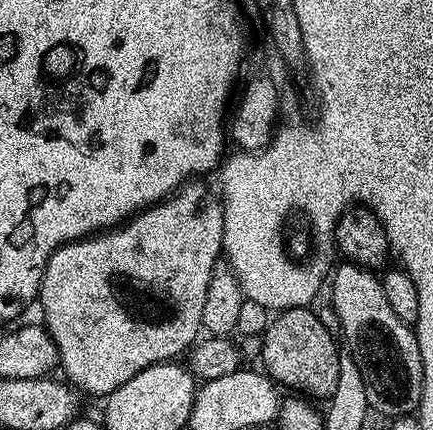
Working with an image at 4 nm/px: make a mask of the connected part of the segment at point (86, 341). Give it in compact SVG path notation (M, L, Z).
M195 179L181 186L170 197L158 201L156 205L149 206L141 213L136 213L134 217L110 231L100 231L92 236L82 237L79 241L68 241L57 251L53 251L39 284L37 305L43 308L42 324L59 352L59 365L61 373L62 369L64 373L62 376L80 394L92 393L99 399L106 398L108 393L117 391L117 387L121 387L121 383L129 383L129 379L133 379L133 375L145 371L145 367L159 365L162 361L174 362L176 359L182 358L187 350L200 340L203 329L201 311L205 308L205 294L209 291L209 279L213 267L216 261L220 260L223 252L223 207L220 198L216 194L214 197L199 181L202 180Z

